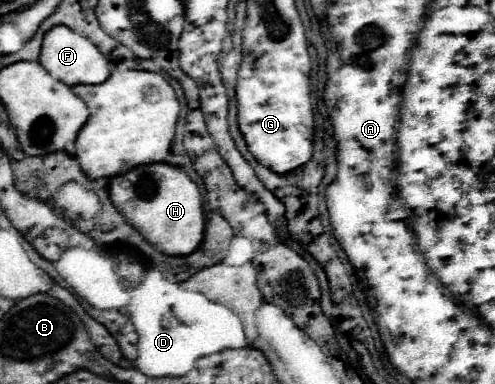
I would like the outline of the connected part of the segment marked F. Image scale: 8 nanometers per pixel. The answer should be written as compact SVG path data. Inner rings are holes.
M53 26L45 36L41 44L39 64L57 80L65 82L67 86L75 84L101 84L111 74L113 64L89 42L85 36L69 30L67 26Z

